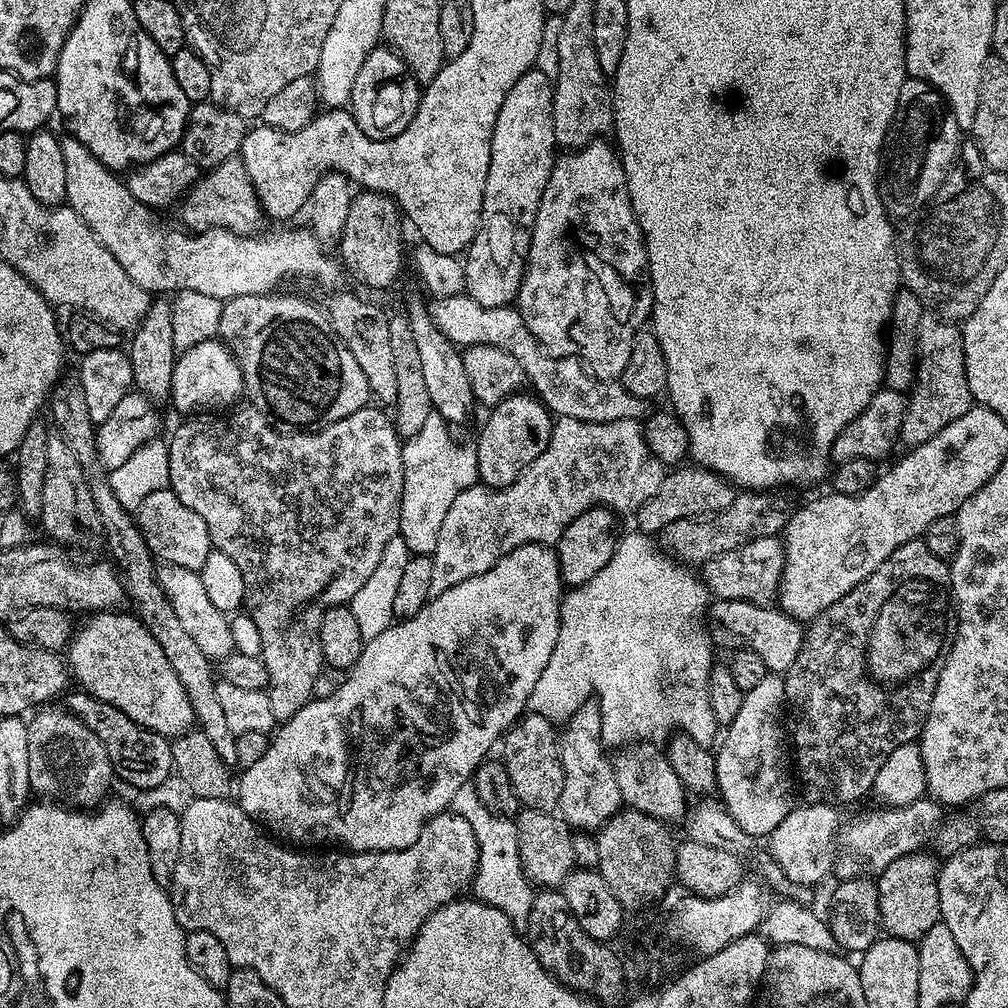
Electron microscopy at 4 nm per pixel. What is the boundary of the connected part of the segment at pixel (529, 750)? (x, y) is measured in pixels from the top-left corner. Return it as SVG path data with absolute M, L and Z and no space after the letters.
M534 714L527 716L516 721L502 738L502 768L515 799L517 796L523 807L553 813L560 801L560 766L554 762L554 724L547 718L538 720Z

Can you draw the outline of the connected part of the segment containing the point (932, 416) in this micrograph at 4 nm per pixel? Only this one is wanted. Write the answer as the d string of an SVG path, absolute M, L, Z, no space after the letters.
M963 343L916 345L916 383L907 397L908 409L903 409L898 420L898 436L909 446L915 446L934 438L954 418L962 418L968 408L973 407L972 391L966 378Z

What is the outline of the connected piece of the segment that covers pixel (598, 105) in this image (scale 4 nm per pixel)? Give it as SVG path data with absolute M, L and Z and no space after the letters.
M591 23L564 24L556 32L556 72L552 85L554 138L564 150L583 148L613 131L612 90L609 77L598 66Z

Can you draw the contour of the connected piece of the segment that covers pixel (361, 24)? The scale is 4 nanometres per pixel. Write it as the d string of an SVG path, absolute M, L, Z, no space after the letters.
M345 2L342 6L338 6L334 22L330 22L330 30L326 30L322 54L318 58L318 66L314 73L316 94L319 103L325 109L344 108L351 101L354 78L358 78L358 70L362 70L362 62L366 62L366 54L370 54L381 43L383 13L384 6L380 2L376 4Z

